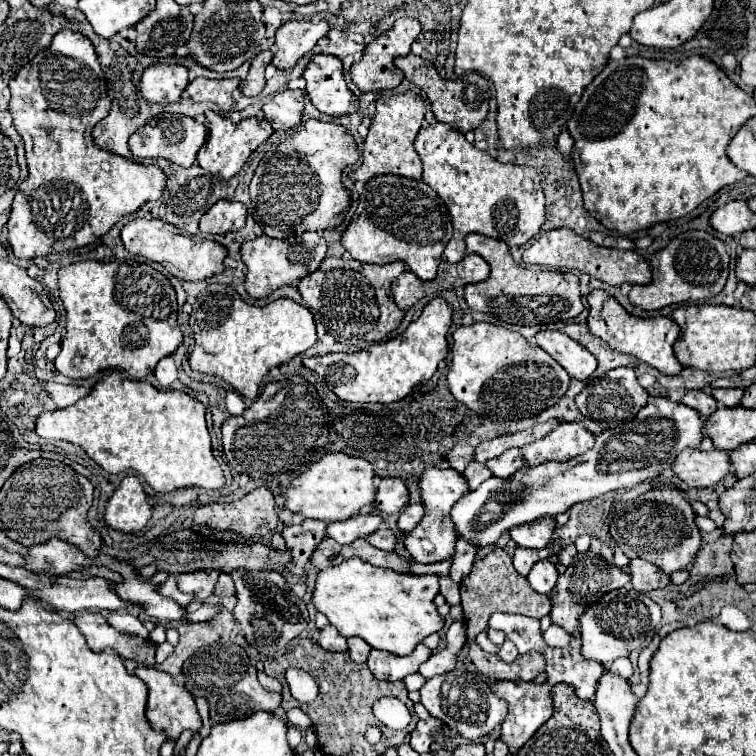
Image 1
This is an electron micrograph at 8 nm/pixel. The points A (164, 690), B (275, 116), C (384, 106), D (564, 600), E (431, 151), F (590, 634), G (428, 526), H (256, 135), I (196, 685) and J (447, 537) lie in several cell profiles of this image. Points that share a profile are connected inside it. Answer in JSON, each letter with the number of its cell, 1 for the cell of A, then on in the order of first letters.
{"A":1,"B":2,"C":3,"D":4,"E":5,"F":6,"G":7,"H":8,"I":9,"J":7}

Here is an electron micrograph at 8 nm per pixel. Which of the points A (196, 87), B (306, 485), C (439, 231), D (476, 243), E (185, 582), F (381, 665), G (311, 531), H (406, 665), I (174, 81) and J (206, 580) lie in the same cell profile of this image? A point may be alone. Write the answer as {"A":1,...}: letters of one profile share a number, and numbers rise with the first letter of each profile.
{"A":1,"B":2,"C":3,"D":4,"E":5,"F":6,"G":7,"H":6,"I":8,"J":5}

